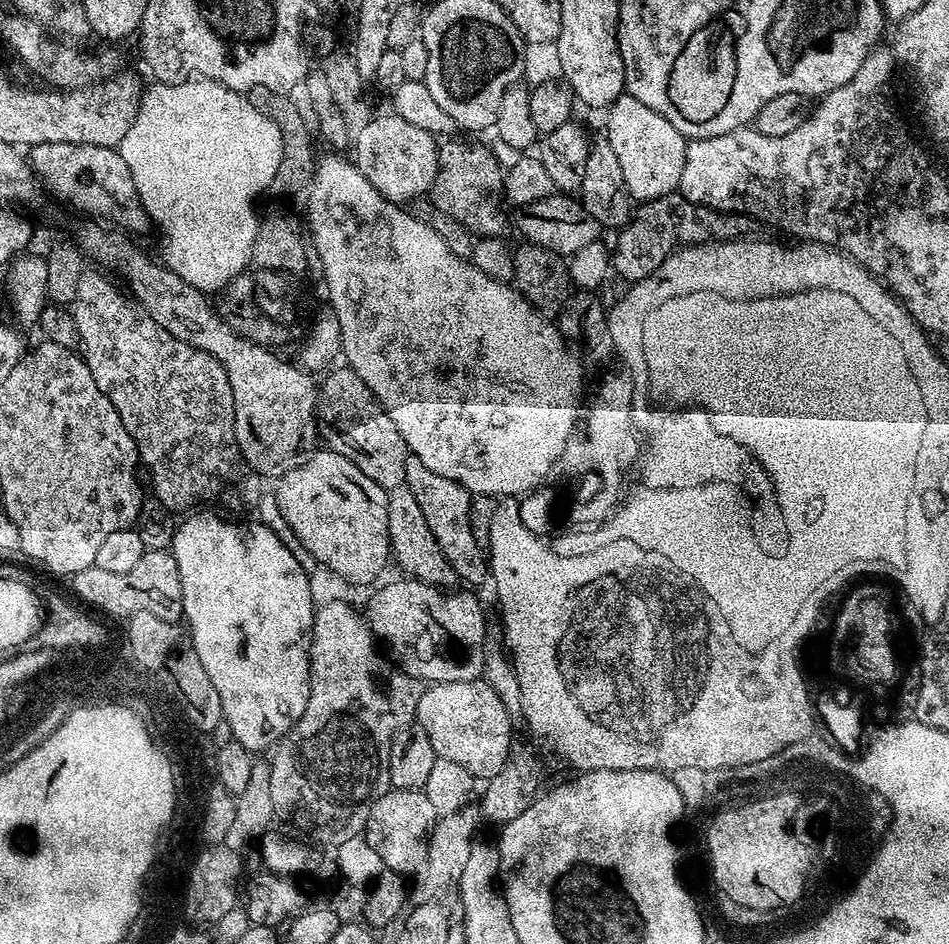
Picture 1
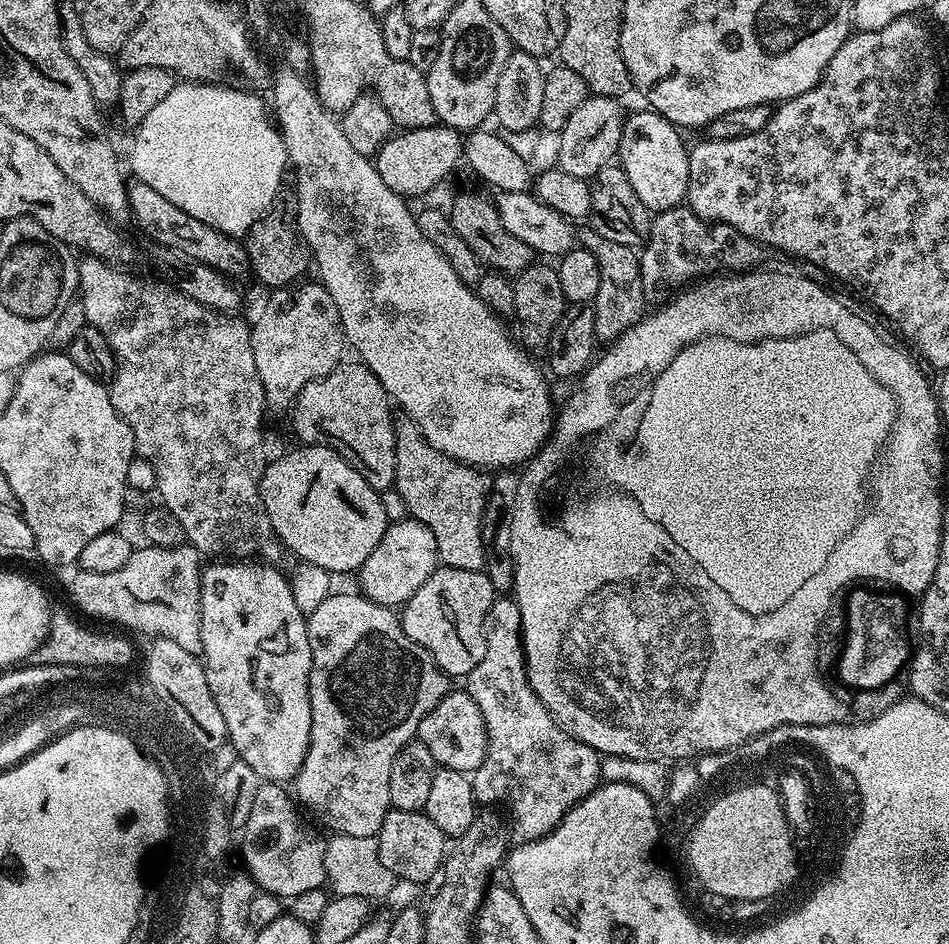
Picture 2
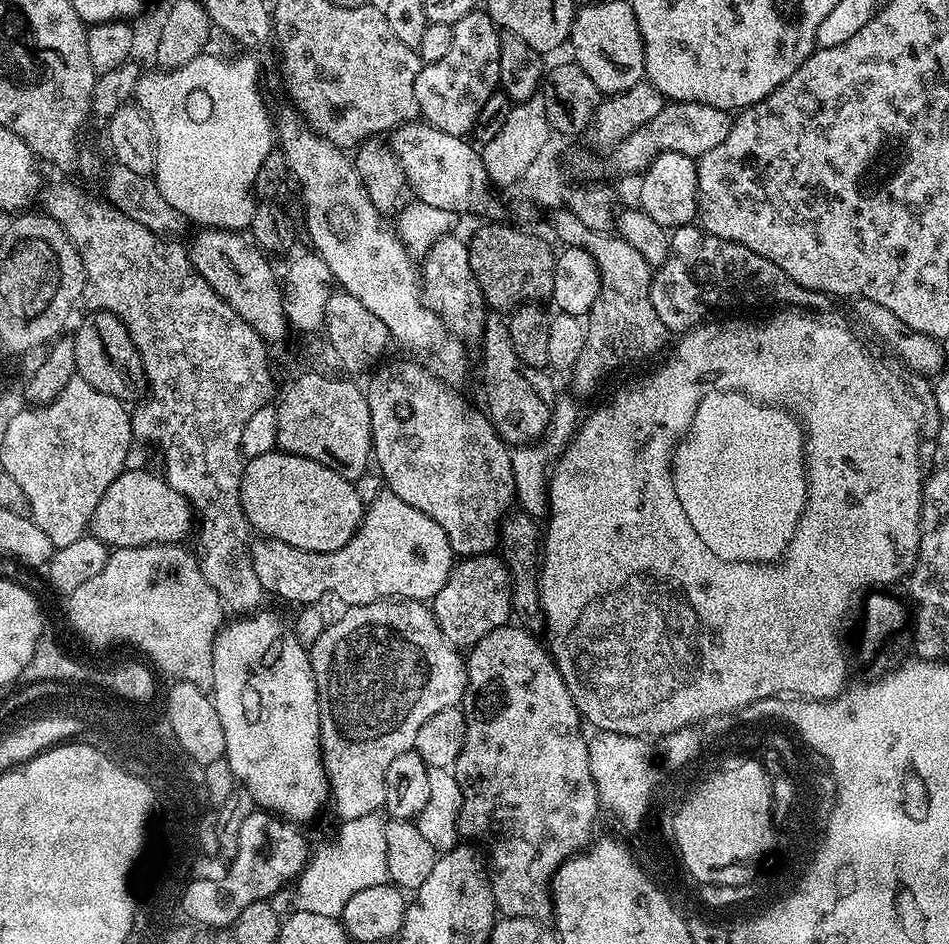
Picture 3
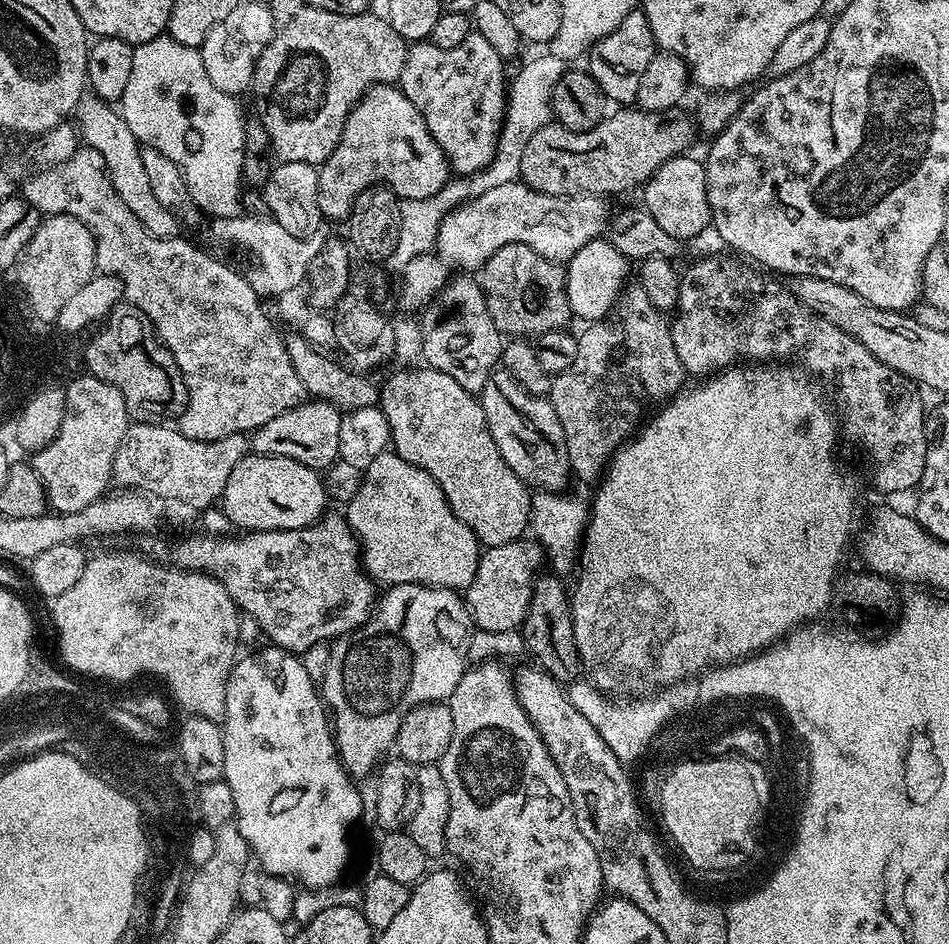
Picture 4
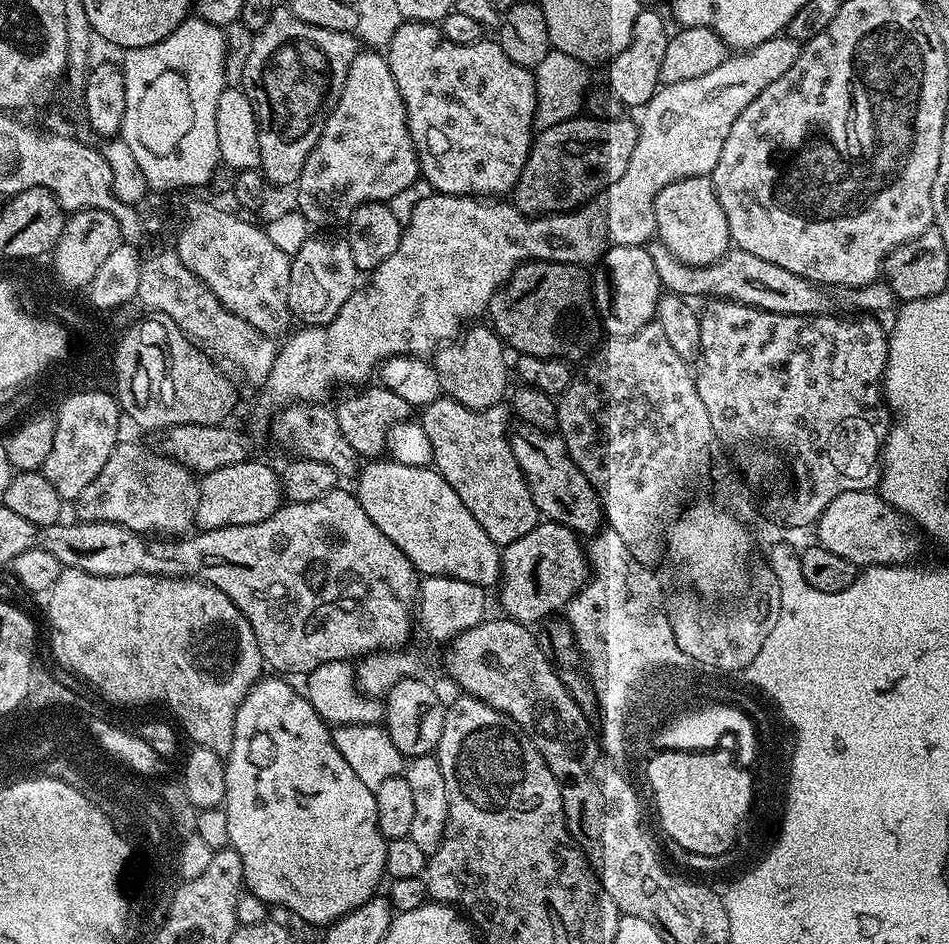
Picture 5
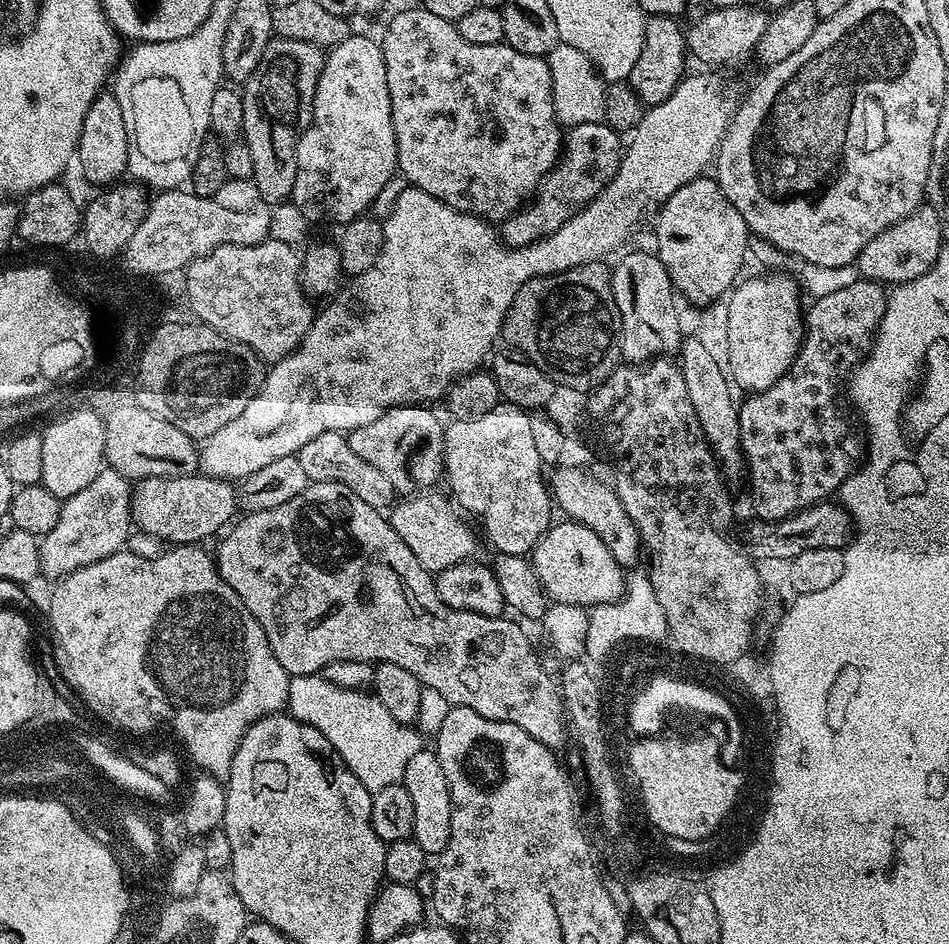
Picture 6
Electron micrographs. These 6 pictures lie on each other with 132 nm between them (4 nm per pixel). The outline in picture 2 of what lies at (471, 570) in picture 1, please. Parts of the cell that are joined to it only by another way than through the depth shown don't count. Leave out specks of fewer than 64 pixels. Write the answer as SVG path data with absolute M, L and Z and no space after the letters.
M400 418L394 425L396 433L396 482L394 490L404 503L407 515L424 524L434 534L438 560L443 567L458 570L481 570L485 567L483 514L494 492L487 471L452 460L439 452L420 433L416 423Z

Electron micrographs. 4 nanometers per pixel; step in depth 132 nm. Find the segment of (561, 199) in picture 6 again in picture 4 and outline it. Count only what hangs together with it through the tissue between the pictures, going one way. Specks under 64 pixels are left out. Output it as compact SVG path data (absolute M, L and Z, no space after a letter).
M626 106L582 132L566 130L558 122L547 124L526 142L522 154L519 177L539 193L555 196L603 195L611 196L637 186L641 187L672 156L687 153L692 139L698 136L693 117L681 110L671 112L646 112L639 106Z

